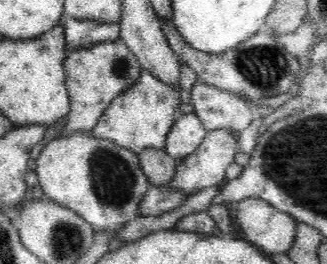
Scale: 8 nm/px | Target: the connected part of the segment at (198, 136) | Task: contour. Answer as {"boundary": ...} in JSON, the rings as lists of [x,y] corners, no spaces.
{"boundary":[[[193,111],[177,118],[171,131],[167,134],[165,151],[178,161],[191,153],[195,153],[205,139],[206,129]]]}

